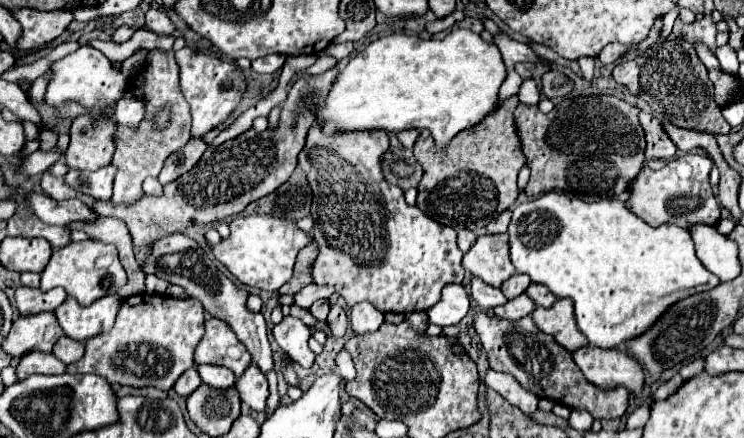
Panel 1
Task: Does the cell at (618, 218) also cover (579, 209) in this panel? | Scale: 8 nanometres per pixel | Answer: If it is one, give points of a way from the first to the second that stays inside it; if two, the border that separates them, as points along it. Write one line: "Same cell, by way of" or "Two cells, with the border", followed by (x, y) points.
Same cell, by way of (599, 209)

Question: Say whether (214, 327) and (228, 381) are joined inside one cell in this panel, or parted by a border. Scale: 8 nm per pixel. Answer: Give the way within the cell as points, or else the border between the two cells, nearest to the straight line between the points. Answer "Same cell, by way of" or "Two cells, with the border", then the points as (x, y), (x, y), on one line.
Two cells, with the border (196, 366), (212, 364), (229, 368), (229, 370), (233, 371), (233, 374), (235, 375), (236, 379)

